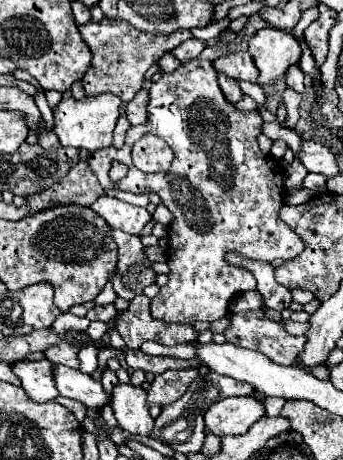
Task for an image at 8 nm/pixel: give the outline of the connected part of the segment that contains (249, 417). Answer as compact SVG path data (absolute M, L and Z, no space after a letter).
M226 397L204 413L204 423L218 437L244 435L264 415L264 403L258 397Z

